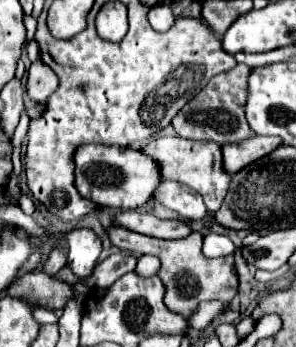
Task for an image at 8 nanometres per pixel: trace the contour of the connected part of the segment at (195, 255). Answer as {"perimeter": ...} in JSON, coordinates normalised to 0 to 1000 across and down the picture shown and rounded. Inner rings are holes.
{"perimeter":[[[375,651],[358,660],[358,669],[375,700],[405,718],[446,712],[446,729],[459,729],[459,735],[507,729],[507,735],[541,741],[547,764],[534,775],[534,798],[547,804],[547,816],[561,827],[554,867],[581,902],[601,902],[622,919],[635,919],[682,867],[750,867],[757,873],[750,902],[764,902],[777,890],[777,867],[804,844],[804,816],[811,816],[797,769],[791,769],[791,735],[757,735],[757,741],[730,741],[730,746],[696,741],[682,729],[682,677],[669,666],[649,666],[635,683],[601,689],[601,695],[561,695],[561,689],[473,677],[473,671],[432,666],[416,654]]]}

